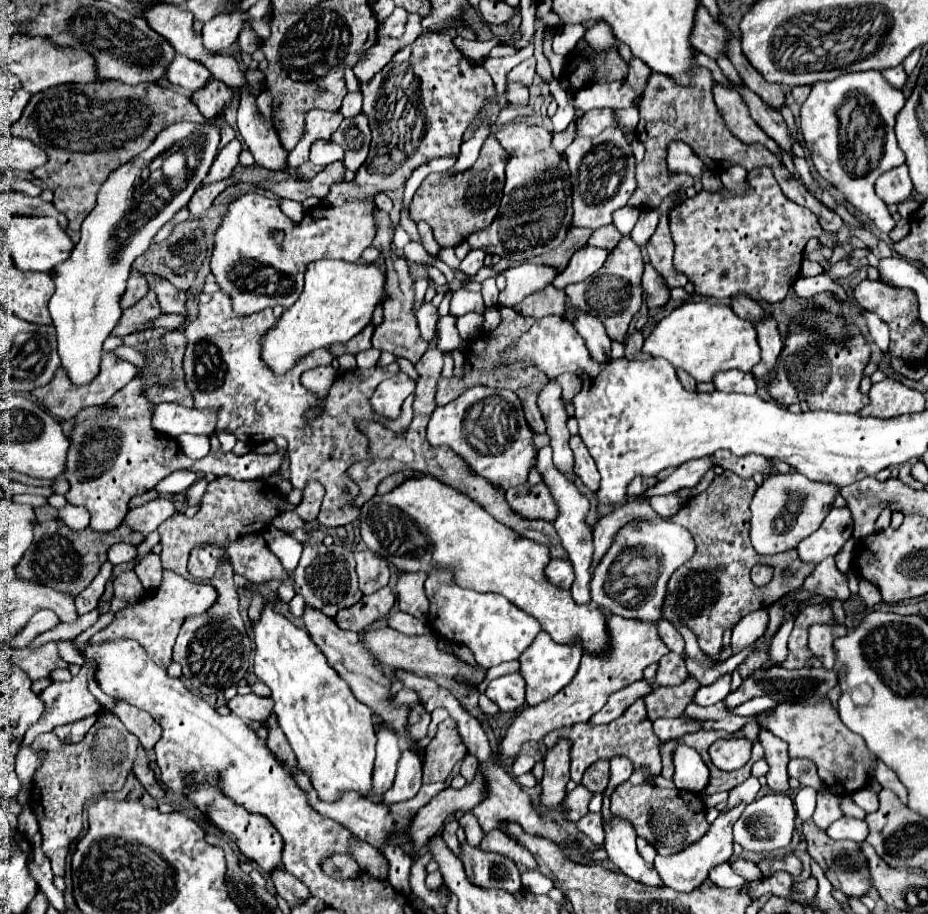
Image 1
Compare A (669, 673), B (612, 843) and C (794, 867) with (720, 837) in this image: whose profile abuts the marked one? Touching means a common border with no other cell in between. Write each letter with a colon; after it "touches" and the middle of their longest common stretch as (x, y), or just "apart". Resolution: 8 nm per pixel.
A: apart
B: touches (658, 874)
C: apart

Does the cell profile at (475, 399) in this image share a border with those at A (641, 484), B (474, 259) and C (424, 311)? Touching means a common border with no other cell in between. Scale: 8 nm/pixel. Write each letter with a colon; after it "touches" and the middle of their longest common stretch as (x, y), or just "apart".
A: apart
B: apart
C: apart

